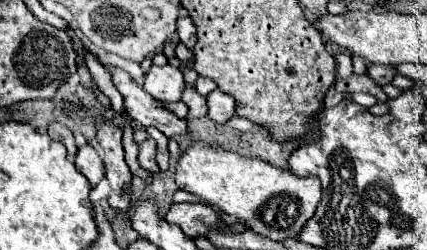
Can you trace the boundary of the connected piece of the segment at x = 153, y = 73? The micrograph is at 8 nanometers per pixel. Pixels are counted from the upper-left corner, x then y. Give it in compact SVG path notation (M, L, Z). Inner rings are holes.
M170 64L150 66L144 80L144 90L160 102L178 102L184 90L182 72Z

